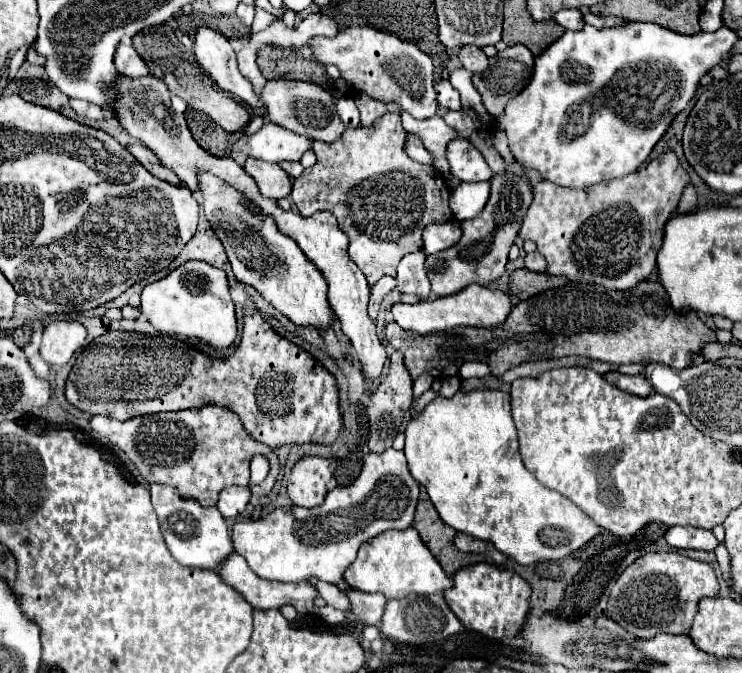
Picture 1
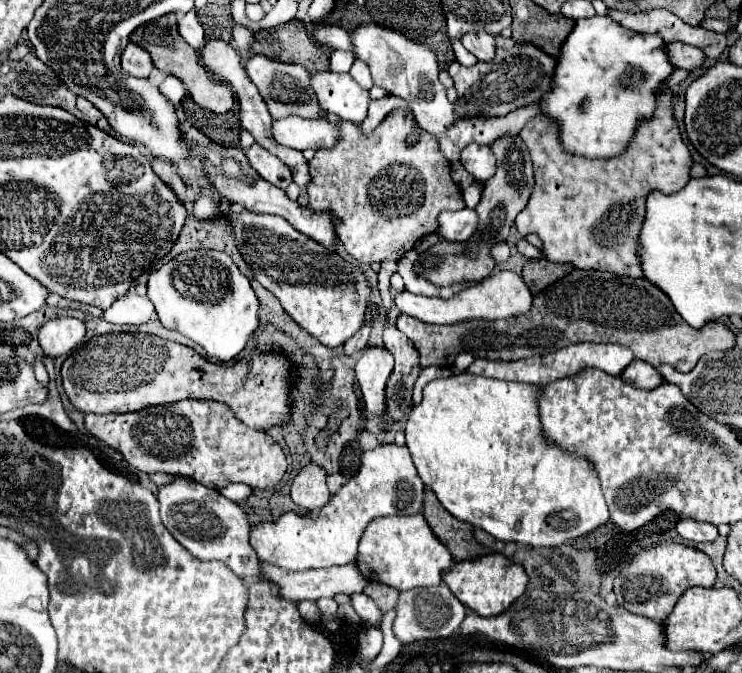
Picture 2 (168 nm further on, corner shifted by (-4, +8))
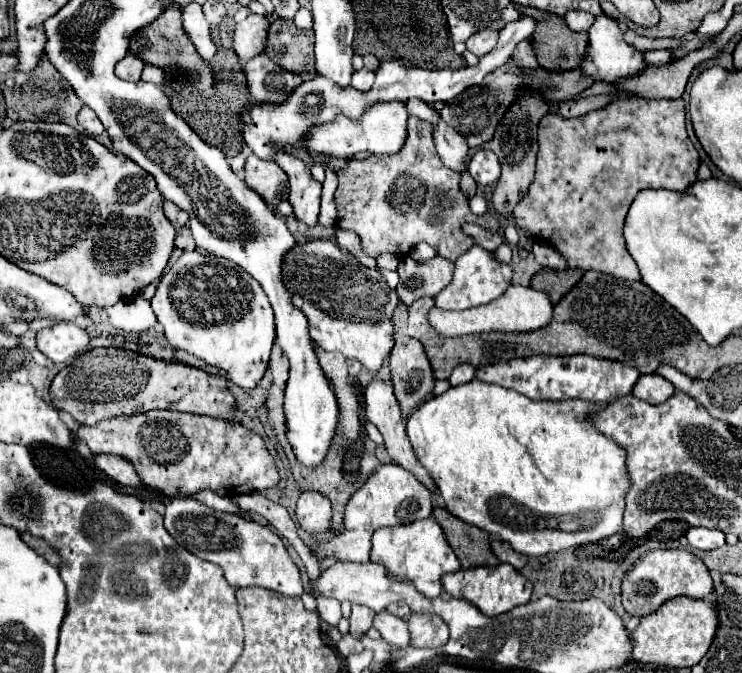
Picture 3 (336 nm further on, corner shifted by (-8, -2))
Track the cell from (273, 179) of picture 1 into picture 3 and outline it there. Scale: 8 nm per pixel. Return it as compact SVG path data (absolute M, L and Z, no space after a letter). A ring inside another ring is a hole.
M254 154L246 160L246 178L244 182L258 192L266 202L270 202L274 208L288 198L288 176L286 172L272 160L256 158Z

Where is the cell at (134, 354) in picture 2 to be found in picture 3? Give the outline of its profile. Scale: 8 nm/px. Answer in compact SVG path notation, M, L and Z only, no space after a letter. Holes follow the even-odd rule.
M92 348L80 354L56 374L50 386L50 398L58 410L68 412L80 424L96 424L104 418L156 408L230 420L236 410L224 376L212 376L176 360L154 360L124 348Z

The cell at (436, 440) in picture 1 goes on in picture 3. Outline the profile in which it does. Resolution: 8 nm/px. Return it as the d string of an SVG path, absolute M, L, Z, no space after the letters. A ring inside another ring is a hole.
M470 380L470 382L460 384L456 388L448 388L444 394L434 396L434 398L426 400L424 404L420 404L408 416L406 434L408 434L408 440L414 448L414 452L416 452L416 458L432 474L432 478L438 486L438 492L444 498L446 508L452 514L456 514L458 518L462 518L464 522L468 522L472 526L480 526L482 530L488 530L490 534L496 534L498 538L510 542L512 548L520 554L544 556L544 554L550 554L550 552L566 550L570 546L598 542L598 540L608 538L608 536L622 530L624 502L626 502L626 494L628 494L632 482L630 482L630 476L628 476L628 470L626 470L626 450L620 444L616 444L612 438L608 438L606 434L596 430L596 426L592 422L592 416L598 414L600 410L602 410L602 406L598 406L594 402L584 402L584 400L536 402L536 400L530 400L528 396L522 396L516 390L508 390L508 388L502 388L502 386L496 386L496 384L484 384L480 380Z

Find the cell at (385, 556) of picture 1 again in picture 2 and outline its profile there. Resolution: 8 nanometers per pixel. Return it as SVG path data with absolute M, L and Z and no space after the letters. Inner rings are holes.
M422 514L414 516L386 516L372 520L362 534L356 566L370 582L382 582L396 590L412 590L416 586L438 586L444 572L452 568L452 556L432 534Z

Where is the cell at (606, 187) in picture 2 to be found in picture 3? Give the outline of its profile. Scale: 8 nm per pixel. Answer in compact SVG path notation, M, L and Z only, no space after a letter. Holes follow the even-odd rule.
M614 100L612 104L608 104L602 110L596 112L588 112L584 116L578 118L564 118L556 112L548 112L538 126L538 164L536 164L536 178L530 184L528 192L524 194L524 198L514 206L514 216L518 226L524 232L530 232L534 238L538 240L548 240L568 262L570 268L580 268L580 270L598 270L604 274L612 274L616 278L622 280L640 280L640 272L636 262L632 260L632 256L626 250L624 238L622 238L622 226L624 226L624 218L626 212L634 200L634 196L644 190L644 188L666 188L666 190L678 190L684 192L692 182L696 182L696 170L698 170L698 152L694 148L694 144L690 142L688 134L686 134L686 110L684 110L684 100L652 100L652 102L644 102L644 100Z

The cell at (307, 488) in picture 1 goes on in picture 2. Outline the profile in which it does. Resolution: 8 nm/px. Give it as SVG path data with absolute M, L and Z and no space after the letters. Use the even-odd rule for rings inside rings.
M318 464L304 466L292 482L290 498L294 500L294 504L306 510L322 508L330 500L330 490L326 486L326 470Z

